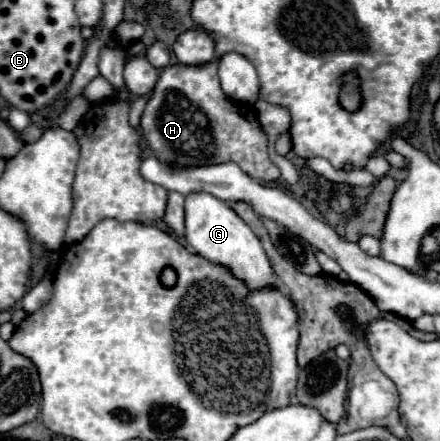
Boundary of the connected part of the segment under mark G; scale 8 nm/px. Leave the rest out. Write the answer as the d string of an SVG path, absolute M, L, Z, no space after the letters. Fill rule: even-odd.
M191 193L185 199L185 241L191 251L209 259L211 263L225 265L233 271L235 277L247 283L249 289L259 287L279 287L279 281L269 265L269 259L245 221L229 207L229 203L213 197L211 193Z

